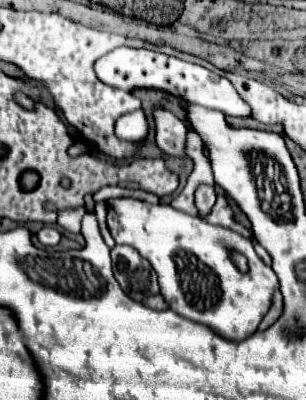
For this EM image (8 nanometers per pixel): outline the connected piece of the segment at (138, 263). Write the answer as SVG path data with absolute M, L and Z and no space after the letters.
M115 245L111 249L111 259L113 259L115 279L131 299L143 301L143 297L159 293L157 275L151 263L143 259L133 247Z

